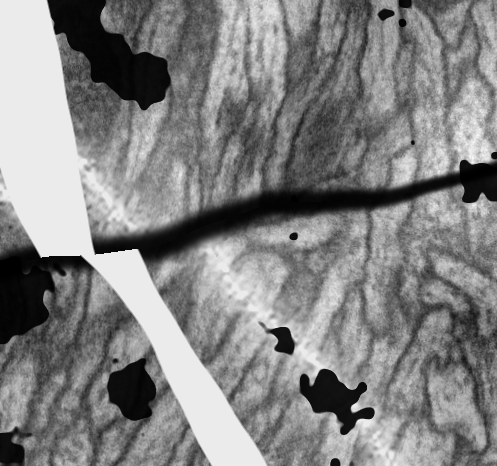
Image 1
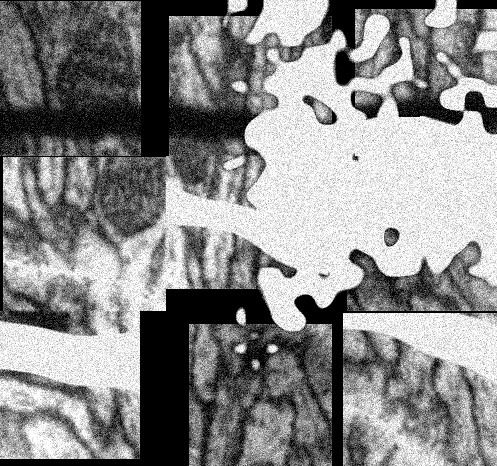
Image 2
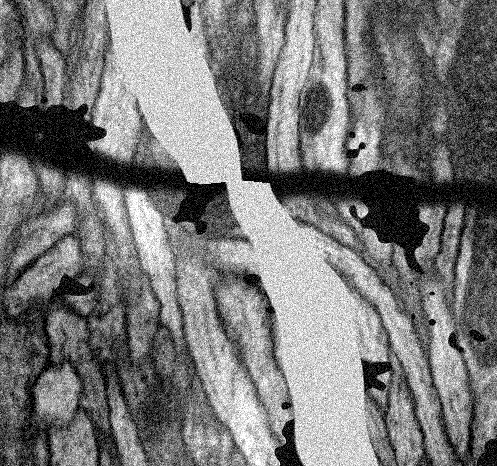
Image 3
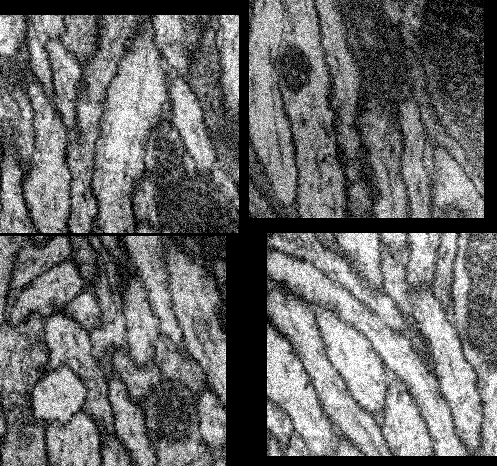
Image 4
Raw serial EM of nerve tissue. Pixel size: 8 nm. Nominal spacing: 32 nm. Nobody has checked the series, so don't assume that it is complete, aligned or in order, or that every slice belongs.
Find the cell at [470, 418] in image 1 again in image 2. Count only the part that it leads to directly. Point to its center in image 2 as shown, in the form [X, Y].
[269, 431]

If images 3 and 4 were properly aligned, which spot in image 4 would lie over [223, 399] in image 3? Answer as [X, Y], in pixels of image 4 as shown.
[281, 390]

